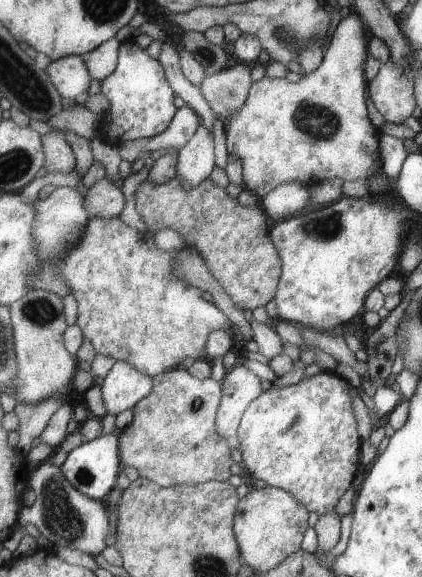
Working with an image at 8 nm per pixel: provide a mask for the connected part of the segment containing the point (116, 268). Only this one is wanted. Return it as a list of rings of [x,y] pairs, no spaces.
[[[119,216],[108,220],[90,218],[78,248],[58,262],[58,273],[66,284],[70,284],[73,289],[71,294],[78,302],[77,326],[80,326],[83,337],[94,344],[96,353],[128,362],[152,377],[181,366],[184,358],[203,359],[209,336],[215,331],[226,330],[228,334],[236,331],[228,315],[222,313],[213,302],[206,302],[198,288],[192,288],[174,276],[174,256],[179,250],[158,250],[154,246],[153,235],[126,226]]]

